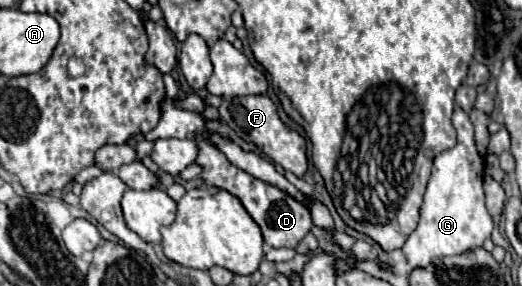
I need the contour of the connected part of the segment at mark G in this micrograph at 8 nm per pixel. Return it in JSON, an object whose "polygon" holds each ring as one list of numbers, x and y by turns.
{"polygon":[[455,106,453,112,453,126,457,130,457,144,451,150,437,154,427,184,425,200,421,206,419,226,401,248,411,268,427,266,435,258,453,256,471,248,479,248,483,246,483,240,491,236,493,230,493,218,485,208,485,194,483,194,485,164,475,148,473,124,459,106]]}

